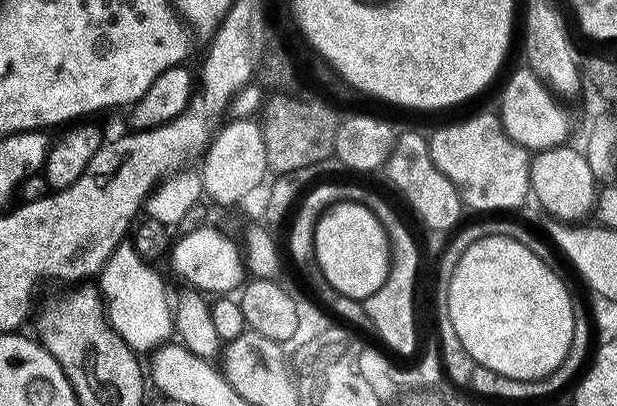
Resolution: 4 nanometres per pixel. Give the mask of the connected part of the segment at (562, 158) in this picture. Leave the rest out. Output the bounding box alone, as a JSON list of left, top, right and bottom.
[528,145,596,225]

